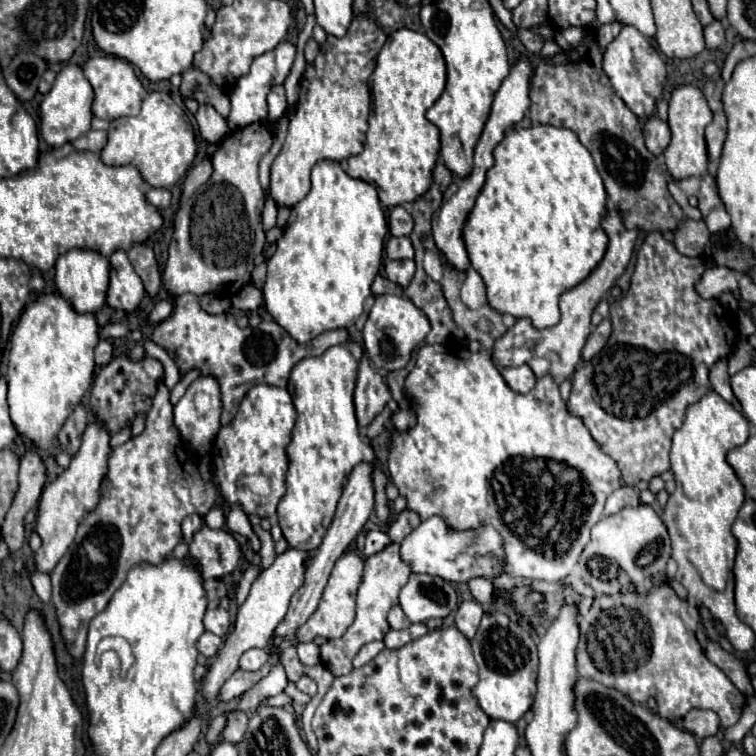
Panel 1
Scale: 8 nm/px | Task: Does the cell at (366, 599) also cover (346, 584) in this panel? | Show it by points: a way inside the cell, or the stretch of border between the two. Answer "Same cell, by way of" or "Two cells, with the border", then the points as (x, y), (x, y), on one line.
Two cells, with the border (327, 641), (343, 636), (347, 628), (355, 620), (356, 595), (363, 579), (364, 558)

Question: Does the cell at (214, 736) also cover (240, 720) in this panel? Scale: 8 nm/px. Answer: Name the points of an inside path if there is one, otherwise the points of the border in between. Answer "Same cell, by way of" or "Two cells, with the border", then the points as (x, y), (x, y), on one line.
Two cells, with the border (224, 739), (223, 732), (227, 727), (229, 709)

